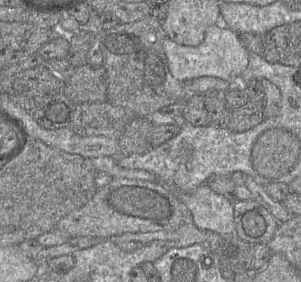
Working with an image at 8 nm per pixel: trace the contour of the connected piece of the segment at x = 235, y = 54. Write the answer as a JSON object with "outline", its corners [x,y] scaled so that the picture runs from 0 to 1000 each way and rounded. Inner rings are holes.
{"outline":[[[734,78],[688,99],[678,142],[658,163],[595,160],[551,131],[542,174],[571,270],[605,291],[661,273],[718,273],[757,291],[794,291],[797,266],[827,220],[827,184],[797,145],[797,124]]]}

